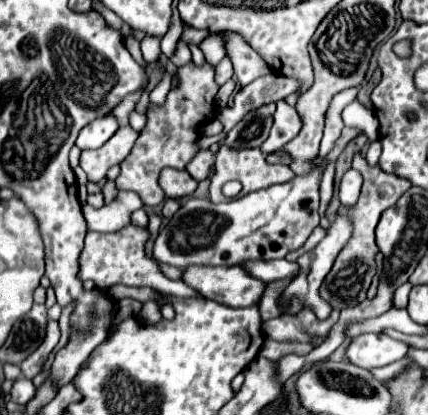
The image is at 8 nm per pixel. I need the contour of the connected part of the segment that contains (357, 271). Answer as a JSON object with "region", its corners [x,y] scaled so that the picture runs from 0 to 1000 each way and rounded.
{"region":[[[829,373],[825,402],[848,422],[848,455],[843,455],[839,484],[834,484],[834,494],[825,494],[815,504],[815,528],[825,533],[825,571],[815,576],[806,600],[797,600],[773,658],[759,667],[759,677],[750,687],[750,716],[759,725],[769,725],[783,745],[825,740],[825,735],[853,725],[857,696],[881,658],[876,614],[886,610],[886,600],[876,586],[876,547],[886,537],[886,523],[900,504],[918,499],[928,489],[928,480],[960,451],[956,436],[946,436],[942,427],[900,417],[900,412],[890,412],[886,398],[862,398],[848,373]]]}

